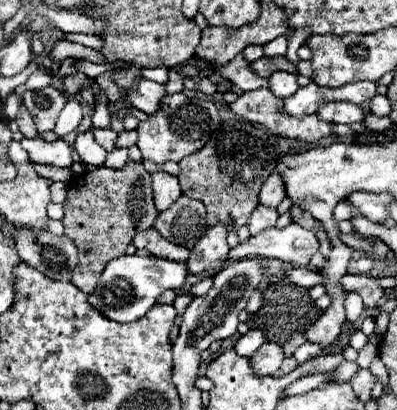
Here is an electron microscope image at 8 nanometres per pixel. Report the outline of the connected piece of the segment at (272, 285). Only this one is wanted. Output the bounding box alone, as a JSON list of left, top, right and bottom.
[247,259,323,345]

